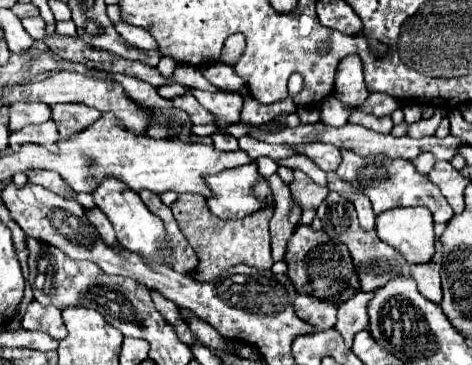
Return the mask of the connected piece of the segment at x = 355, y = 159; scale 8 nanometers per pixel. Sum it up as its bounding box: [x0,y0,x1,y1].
[341,150,453,222]

